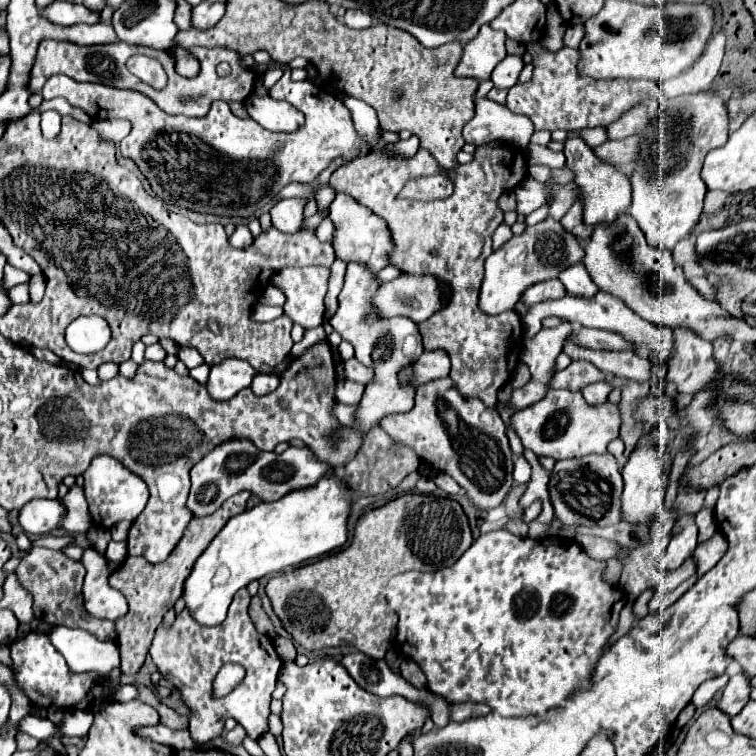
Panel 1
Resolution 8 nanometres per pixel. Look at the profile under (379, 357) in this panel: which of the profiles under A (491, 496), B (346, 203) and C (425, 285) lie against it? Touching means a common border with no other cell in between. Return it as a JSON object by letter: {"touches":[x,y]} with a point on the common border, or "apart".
{"A":{"touches":[403,412]},"B":{"touches":[363,265]},"C":{"touches":[387,318]}}

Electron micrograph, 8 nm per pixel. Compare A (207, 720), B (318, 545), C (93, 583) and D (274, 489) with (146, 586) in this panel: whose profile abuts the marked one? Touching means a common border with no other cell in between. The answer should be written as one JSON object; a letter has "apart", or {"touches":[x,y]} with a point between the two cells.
{"A":{"touches":[153,638]},"B":{"touches":[206,547]},"C":{"touches":[117,589]},"D":{"touches":[223,502]}}

